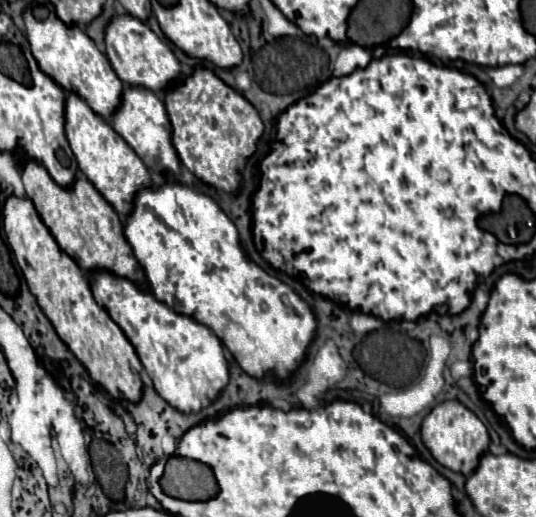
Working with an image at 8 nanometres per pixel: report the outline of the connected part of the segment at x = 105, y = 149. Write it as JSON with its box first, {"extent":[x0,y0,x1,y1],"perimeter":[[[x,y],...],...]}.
{"extent":[64,92,150,214],"perimeter":[[[74,92],[66,94],[64,130],[66,130],[66,138],[70,142],[70,148],[76,156],[78,168],[84,172],[84,176],[112,204],[112,208],[116,212],[128,214],[128,206],[132,206],[132,194],[136,194],[136,190],[140,190],[140,186],[144,186],[144,182],[150,182],[144,162],[124,142],[124,138],[120,138],[120,134],[116,134],[116,130],[112,130],[112,124],[106,118],[98,116]]]}

